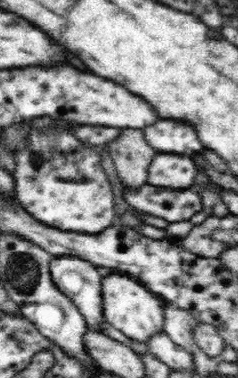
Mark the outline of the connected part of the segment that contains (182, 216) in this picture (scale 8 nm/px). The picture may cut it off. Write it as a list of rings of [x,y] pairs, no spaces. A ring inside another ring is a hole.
[[[146,184],[138,189],[124,187],[123,192],[123,198],[132,209],[164,218],[169,223],[190,220],[203,210],[201,196],[191,188],[173,190]]]

